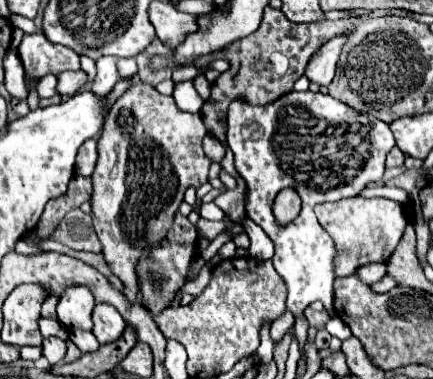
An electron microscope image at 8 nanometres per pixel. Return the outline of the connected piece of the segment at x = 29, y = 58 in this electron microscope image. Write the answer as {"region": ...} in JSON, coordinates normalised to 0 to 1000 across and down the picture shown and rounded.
{"region":[[[97,84],[60,90],[42,121],[42,148],[55,169],[55,216],[88,216],[106,195],[139,195],[148,185],[185,185],[185,153],[176,137],[148,121],[129,121],[106,106]]]}

